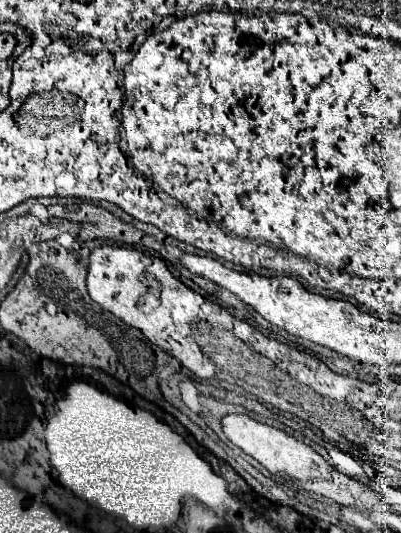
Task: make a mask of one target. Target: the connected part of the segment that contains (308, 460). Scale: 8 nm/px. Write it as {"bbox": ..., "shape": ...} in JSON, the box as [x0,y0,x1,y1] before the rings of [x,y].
{"bbox":[223,414,371,512],"shape":[[[227,414],[223,418],[223,432],[227,434],[227,438],[235,446],[239,446],[245,454],[253,456],[271,474],[291,478],[301,490],[315,492],[315,494],[325,496],[325,498],[329,498],[329,500],[333,500],[333,502],[337,502],[341,506],[353,506],[353,508],[365,510],[365,512],[371,510],[371,488],[369,486],[363,486],[361,482],[337,472],[313,448],[309,448],[307,444],[295,440],[293,436],[285,434],[283,430],[261,424],[261,422],[253,420],[253,418],[249,418],[247,414]]]}

